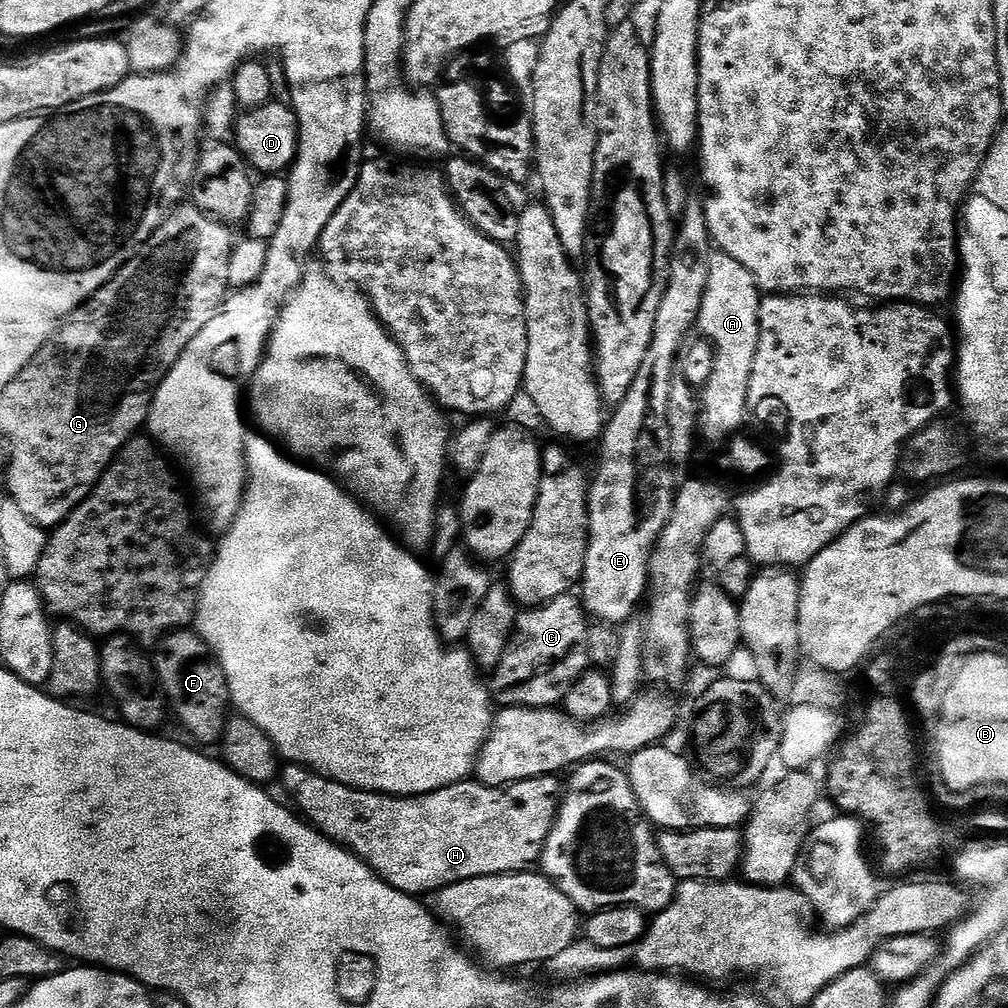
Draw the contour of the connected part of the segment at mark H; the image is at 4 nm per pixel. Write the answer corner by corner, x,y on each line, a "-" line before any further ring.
288,764
282,772
283,780
285,790
292,795
291,803
316,831
359,856
391,888
417,898
423,897
423,892
435,894
441,888
470,878
505,876
507,872
526,872
539,865
562,796
562,784
555,775
530,778
506,788
491,788
469,778
425,796
361,792
318,776
299,764

